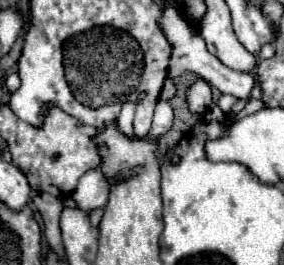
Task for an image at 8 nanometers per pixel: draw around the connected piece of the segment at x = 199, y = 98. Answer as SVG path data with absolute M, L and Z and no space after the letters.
M197 79L187 89L187 105L191 113L205 113L211 105L211 87L203 79Z

